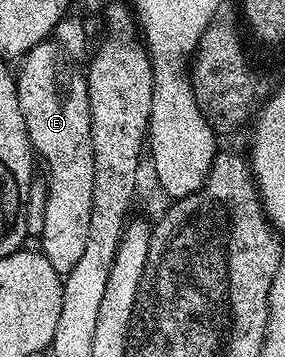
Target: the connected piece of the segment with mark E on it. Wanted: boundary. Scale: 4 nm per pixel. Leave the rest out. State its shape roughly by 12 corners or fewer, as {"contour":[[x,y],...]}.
{"contour":[[57,45],[16,70],[41,165],[41,253],[65,276],[84,256],[94,187],[85,81],[65,94]]}

